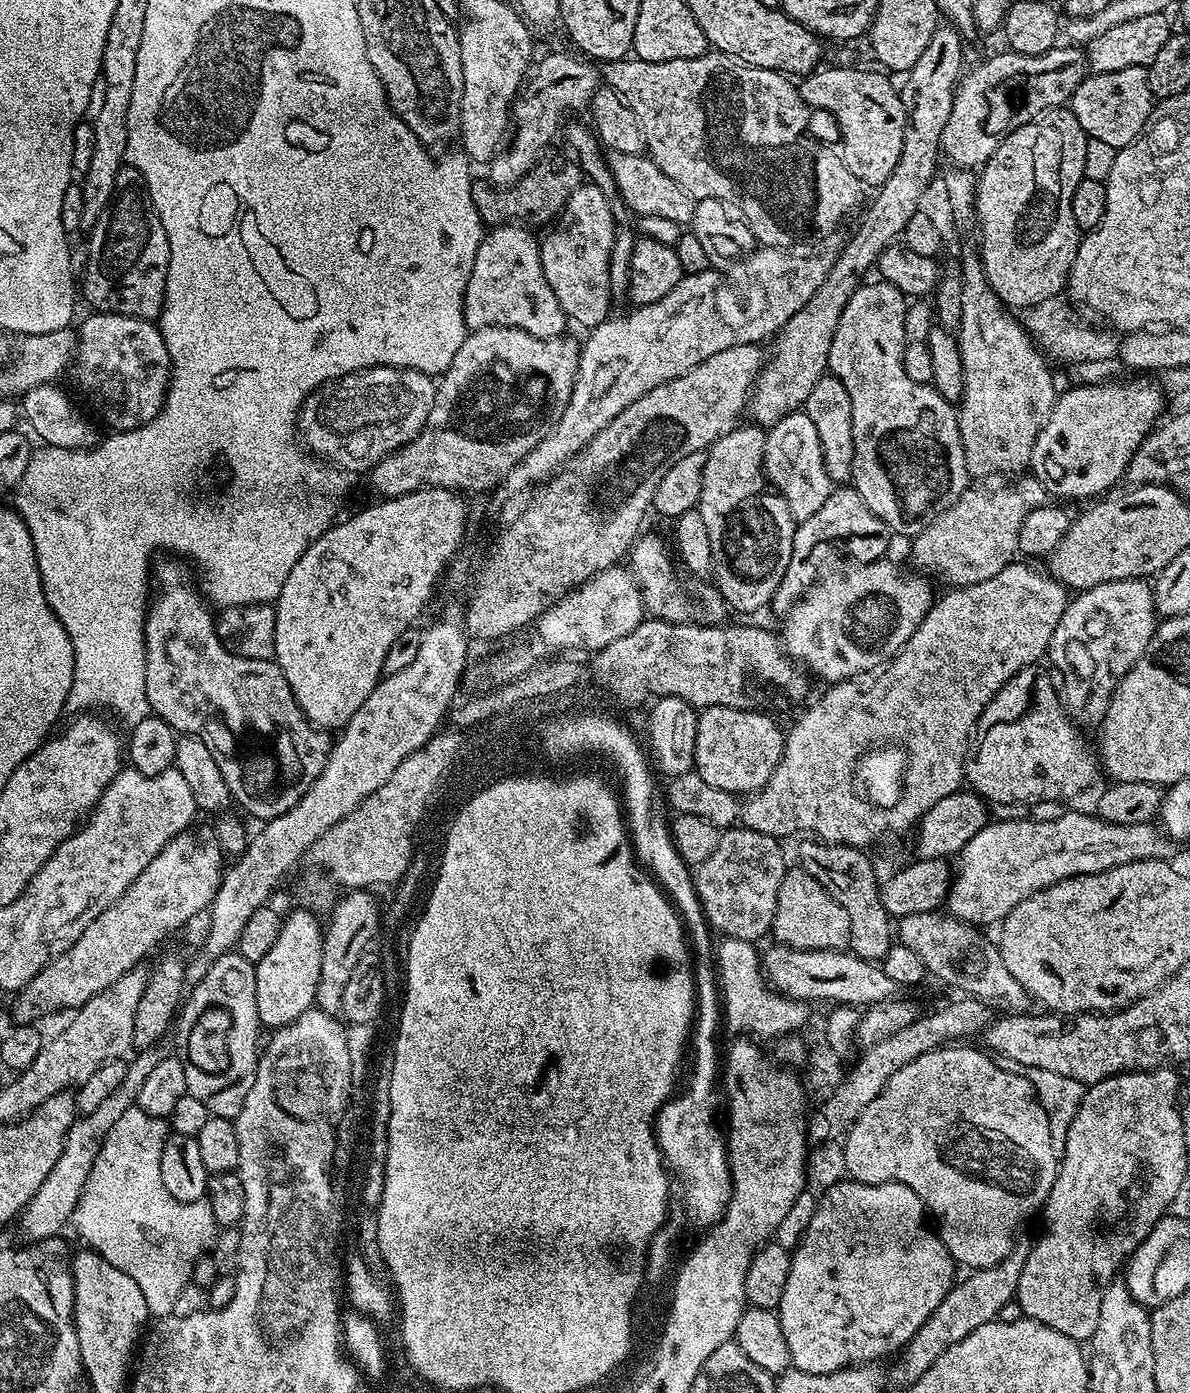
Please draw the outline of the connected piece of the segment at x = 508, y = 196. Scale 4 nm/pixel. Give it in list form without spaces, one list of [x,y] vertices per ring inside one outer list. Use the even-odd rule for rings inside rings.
[[[541,159],[517,184],[512,184],[509,188],[499,189],[488,182],[483,182],[484,184],[473,183],[472,197],[481,221],[488,226],[499,226],[513,222],[521,226],[551,225],[566,206],[570,194],[574,194],[574,190],[580,188],[582,173],[579,163],[572,160],[571,164],[568,160],[548,159]]]

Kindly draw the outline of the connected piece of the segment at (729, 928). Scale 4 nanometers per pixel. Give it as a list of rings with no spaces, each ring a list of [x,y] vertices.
[[[733,826],[725,829],[719,838],[714,851],[699,865],[694,874],[696,894],[704,911],[709,927],[720,932],[727,939],[758,942],[771,931],[774,910],[777,908],[778,890],[781,882],[788,874],[786,856],[779,839],[752,831],[743,826]]]

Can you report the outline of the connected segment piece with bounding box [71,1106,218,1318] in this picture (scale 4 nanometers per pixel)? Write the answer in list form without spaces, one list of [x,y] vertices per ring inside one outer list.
[[[135,1106],[126,1110],[126,1114],[114,1122],[114,1130],[106,1134],[71,1218],[77,1234],[88,1243],[85,1245],[89,1249],[99,1252],[103,1260],[118,1266],[118,1270],[130,1274],[130,1278],[138,1282],[138,1290],[142,1290],[146,1297],[149,1313],[156,1318],[172,1315],[178,1293],[189,1283],[192,1267],[213,1247],[218,1233],[207,1199],[178,1202],[163,1185],[160,1151],[169,1135],[169,1125],[161,1117],[150,1116]]]

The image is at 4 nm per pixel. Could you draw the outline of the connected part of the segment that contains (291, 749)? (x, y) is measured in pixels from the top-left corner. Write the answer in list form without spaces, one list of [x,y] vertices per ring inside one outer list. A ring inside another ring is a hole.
[[[168,584],[157,596],[155,593],[151,597],[144,617],[144,649],[146,650],[146,674],[144,677],[146,678],[148,707],[151,715],[162,718],[180,736],[193,736],[202,742],[206,742],[206,746],[214,753],[214,762],[218,762],[218,770],[226,782],[229,797],[235,803],[237,800],[254,819],[260,820],[259,822],[267,822],[289,812],[306,794],[308,787],[320,777],[328,761],[330,736],[327,731],[317,728],[315,724],[311,724],[305,718],[304,711],[297,706],[294,694],[290,690],[282,670],[276,665],[275,659],[255,660],[254,658],[242,658],[226,650],[226,646],[221,643],[216,633],[214,612],[211,612],[213,609],[209,607],[205,597],[197,589],[196,592],[188,584]]]

